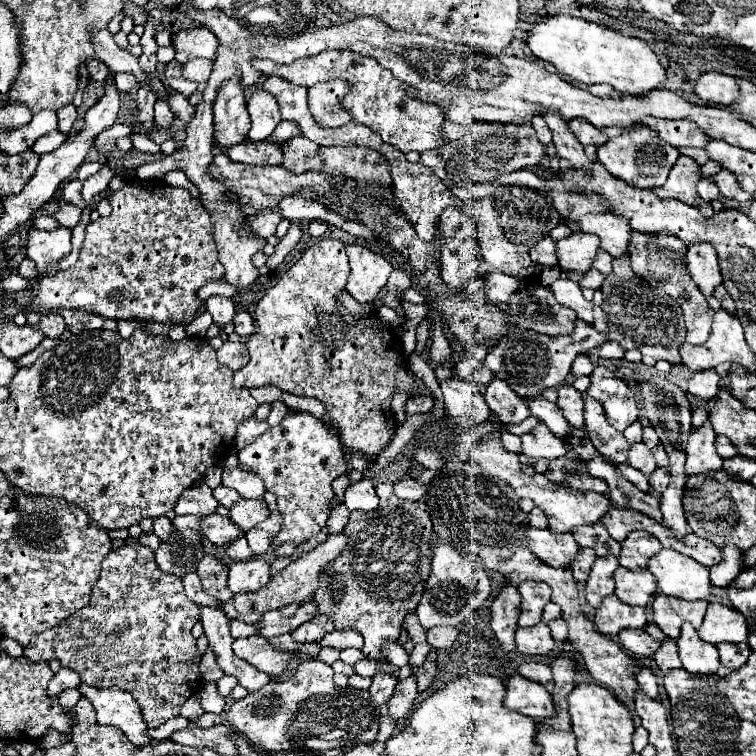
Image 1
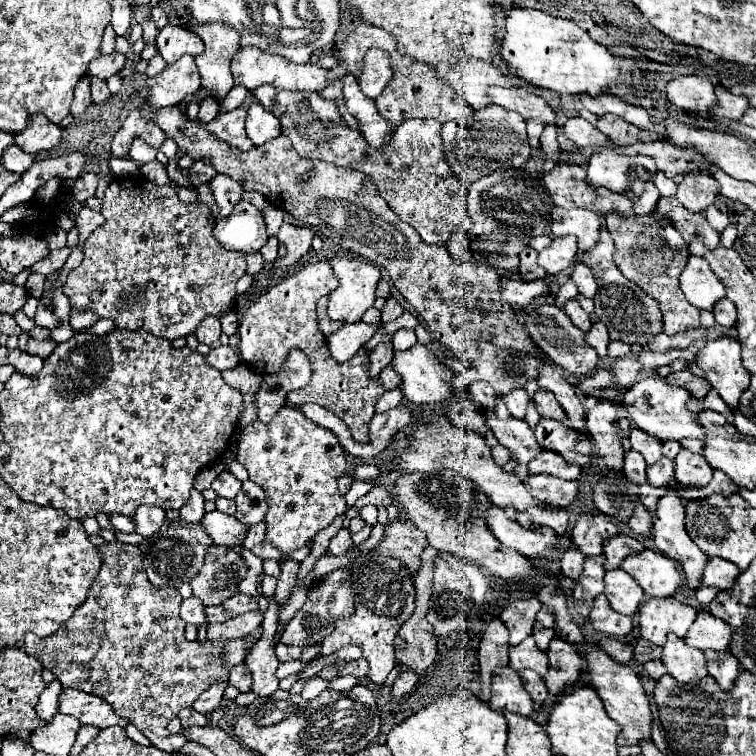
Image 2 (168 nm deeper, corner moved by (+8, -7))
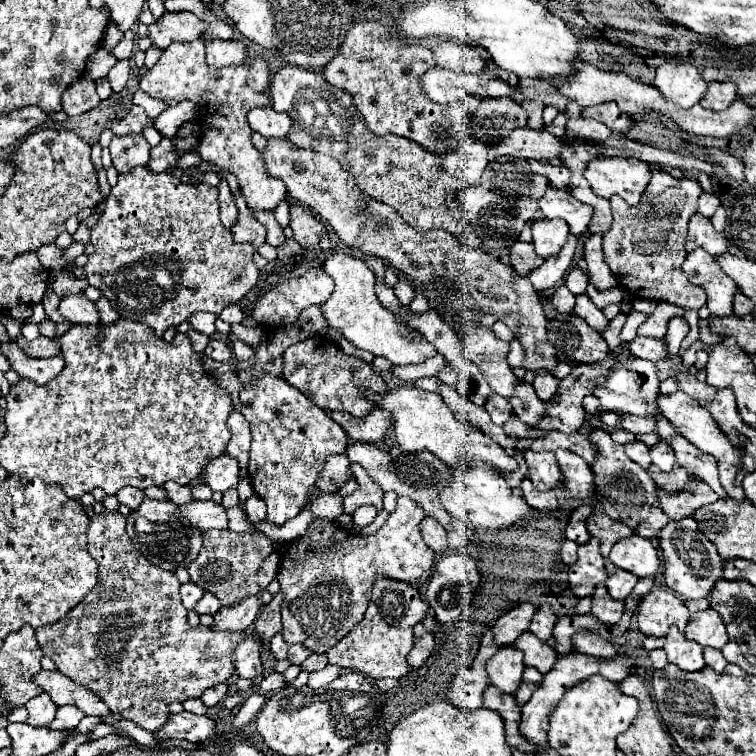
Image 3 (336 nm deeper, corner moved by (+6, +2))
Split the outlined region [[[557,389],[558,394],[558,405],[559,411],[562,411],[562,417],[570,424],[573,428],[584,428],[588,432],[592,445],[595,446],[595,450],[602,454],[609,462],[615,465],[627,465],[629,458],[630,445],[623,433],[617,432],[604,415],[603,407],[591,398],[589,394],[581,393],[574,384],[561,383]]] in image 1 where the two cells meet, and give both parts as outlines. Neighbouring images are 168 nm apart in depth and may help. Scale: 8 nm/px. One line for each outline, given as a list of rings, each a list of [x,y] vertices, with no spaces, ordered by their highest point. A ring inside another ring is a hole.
[[[561,383],[557,389],[559,411],[562,411],[562,417],[573,428],[582,428],[584,426],[584,410],[582,393],[574,384]]]
[[[582,393],[584,426],[595,450],[615,465],[627,465],[630,445],[623,433],[617,432],[604,415],[603,407]]]

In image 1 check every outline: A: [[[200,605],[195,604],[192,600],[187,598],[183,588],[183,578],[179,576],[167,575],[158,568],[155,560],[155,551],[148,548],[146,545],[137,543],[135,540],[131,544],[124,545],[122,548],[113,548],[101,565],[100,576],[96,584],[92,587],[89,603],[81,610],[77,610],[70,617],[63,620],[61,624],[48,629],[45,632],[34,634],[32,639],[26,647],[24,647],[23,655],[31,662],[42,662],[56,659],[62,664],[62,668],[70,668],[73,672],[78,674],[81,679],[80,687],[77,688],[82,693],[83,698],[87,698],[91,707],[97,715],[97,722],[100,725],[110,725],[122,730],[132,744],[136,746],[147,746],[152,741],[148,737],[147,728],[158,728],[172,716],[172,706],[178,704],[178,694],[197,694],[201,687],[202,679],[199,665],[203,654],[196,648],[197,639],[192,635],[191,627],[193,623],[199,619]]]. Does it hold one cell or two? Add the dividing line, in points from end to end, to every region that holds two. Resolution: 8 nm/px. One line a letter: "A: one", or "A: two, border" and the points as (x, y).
A: two, border (81, 683), (93, 687), (116, 686), (127, 691), (139, 707), (147, 727)

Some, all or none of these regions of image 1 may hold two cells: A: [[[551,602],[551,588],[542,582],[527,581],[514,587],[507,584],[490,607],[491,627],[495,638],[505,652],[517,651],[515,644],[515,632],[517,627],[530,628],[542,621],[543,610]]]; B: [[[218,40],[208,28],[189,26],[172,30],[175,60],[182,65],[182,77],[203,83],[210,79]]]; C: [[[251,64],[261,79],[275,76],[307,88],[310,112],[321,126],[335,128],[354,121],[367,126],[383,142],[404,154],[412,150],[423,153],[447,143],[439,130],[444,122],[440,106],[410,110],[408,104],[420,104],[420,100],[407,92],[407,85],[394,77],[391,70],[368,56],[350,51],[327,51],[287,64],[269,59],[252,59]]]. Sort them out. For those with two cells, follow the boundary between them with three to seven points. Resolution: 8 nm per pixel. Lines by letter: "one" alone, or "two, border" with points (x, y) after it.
A: two, border (517, 587), (519, 599), (517, 626)
B: two, border (212, 59), (195, 56), (188, 59), (182, 65)
C: two, border (307, 89), (320, 81), (343, 80), (348, 85), (348, 90), (341, 104), (353, 120)

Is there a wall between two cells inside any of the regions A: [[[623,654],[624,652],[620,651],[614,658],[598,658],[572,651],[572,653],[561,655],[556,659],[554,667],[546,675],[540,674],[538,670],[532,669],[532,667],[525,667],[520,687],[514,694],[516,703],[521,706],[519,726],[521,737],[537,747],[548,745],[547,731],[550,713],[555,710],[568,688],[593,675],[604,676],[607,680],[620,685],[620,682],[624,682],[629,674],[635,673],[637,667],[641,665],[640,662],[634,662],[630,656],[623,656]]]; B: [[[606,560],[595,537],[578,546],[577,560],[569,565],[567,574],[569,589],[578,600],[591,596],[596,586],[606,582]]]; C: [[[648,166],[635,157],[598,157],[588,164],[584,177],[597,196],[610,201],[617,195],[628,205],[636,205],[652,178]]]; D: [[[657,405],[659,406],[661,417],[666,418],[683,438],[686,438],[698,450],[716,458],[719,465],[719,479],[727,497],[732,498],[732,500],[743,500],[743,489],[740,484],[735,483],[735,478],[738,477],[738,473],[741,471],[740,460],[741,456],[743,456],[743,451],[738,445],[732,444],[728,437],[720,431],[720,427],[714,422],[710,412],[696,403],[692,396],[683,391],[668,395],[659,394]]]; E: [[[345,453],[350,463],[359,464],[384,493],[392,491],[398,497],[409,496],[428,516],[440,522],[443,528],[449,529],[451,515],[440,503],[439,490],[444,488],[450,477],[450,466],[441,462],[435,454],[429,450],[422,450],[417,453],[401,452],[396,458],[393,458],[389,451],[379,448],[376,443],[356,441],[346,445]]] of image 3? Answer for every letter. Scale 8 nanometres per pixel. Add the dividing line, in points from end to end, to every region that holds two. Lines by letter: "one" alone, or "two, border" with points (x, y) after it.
A: two, border (543, 675), (539, 686), (521, 707)
B: one
C: one
D: one
E: one

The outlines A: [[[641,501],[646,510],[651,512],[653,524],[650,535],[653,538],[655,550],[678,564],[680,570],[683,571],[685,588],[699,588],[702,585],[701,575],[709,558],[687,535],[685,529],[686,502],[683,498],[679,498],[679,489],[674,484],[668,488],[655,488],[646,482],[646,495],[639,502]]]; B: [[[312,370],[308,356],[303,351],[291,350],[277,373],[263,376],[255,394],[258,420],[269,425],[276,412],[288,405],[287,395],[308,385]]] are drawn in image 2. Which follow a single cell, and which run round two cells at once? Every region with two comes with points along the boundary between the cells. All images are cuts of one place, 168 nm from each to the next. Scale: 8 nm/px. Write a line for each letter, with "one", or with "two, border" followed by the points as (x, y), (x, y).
A: two, border (667, 488), (657, 501), (652, 512)
B: one

